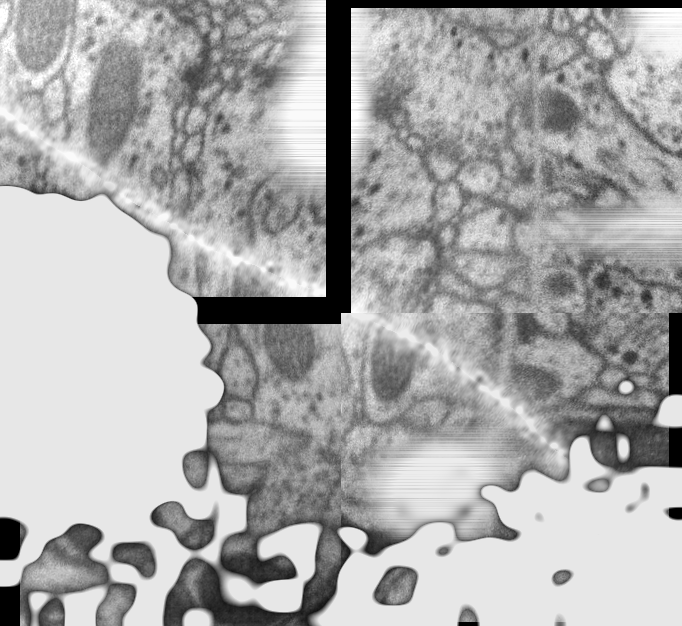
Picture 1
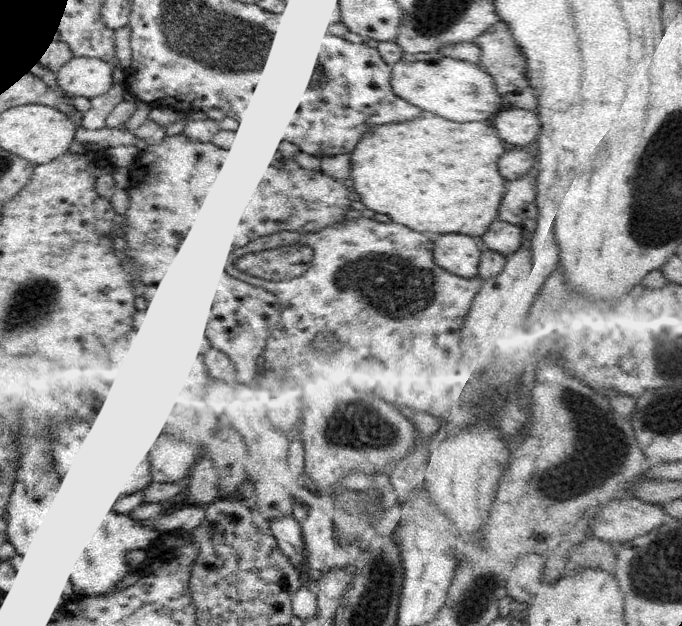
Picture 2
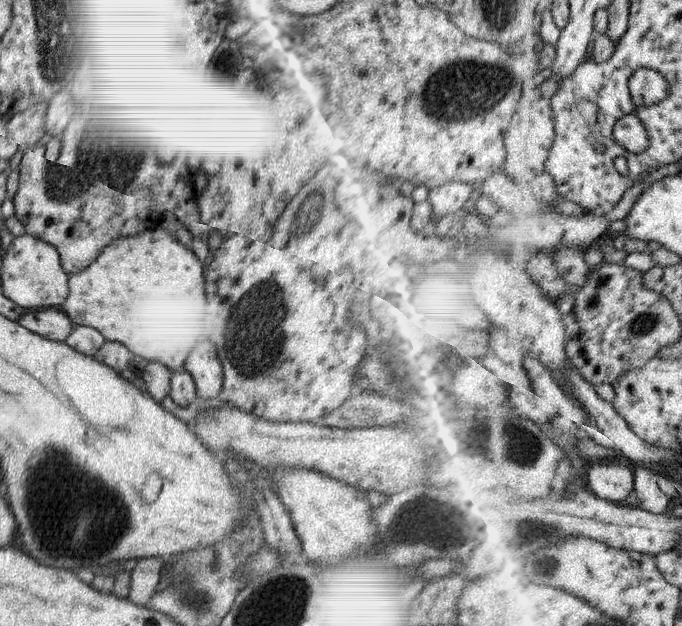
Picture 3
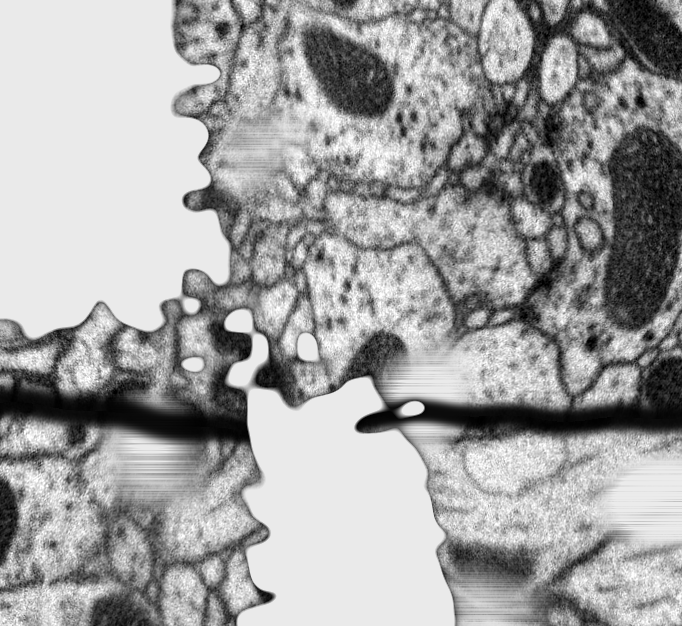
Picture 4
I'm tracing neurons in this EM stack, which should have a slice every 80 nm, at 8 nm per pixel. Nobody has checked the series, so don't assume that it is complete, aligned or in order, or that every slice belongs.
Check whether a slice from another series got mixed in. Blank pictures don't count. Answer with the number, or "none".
none

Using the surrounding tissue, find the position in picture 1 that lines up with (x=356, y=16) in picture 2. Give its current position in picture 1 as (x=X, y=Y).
(x=16, y=158)

